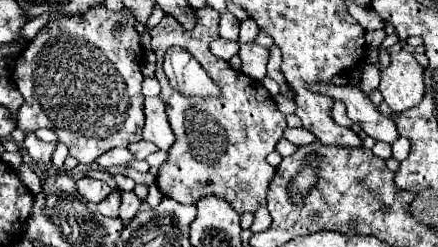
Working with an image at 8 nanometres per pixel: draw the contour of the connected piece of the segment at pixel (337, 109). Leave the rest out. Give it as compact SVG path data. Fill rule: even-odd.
M335 101L331 110L332 119L339 125L351 127L353 122L348 118L346 107L341 101Z

